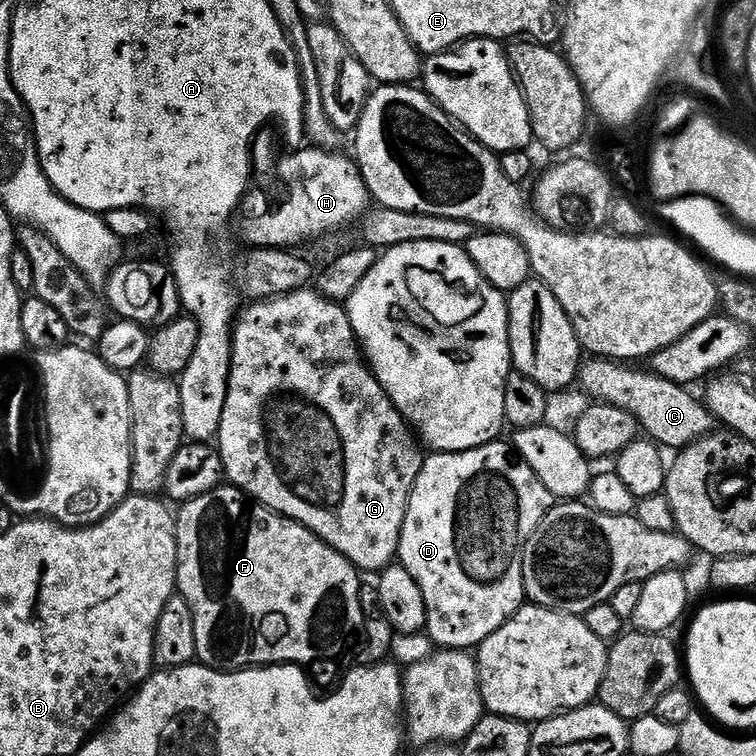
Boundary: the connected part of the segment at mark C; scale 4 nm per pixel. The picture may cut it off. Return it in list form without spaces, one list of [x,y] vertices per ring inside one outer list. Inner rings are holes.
[[[603,358],[585,359],[580,365],[578,388],[586,395],[593,396],[593,401],[618,406],[634,414],[641,429],[665,449],[683,450],[713,431],[712,413],[697,397],[696,401],[688,393],[691,391],[686,390],[685,385],[662,378],[651,370],[643,372],[640,366],[625,366],[623,363]]]

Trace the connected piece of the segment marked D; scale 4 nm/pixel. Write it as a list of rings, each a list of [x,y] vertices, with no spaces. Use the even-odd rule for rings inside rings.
[[[501,442],[483,444],[482,446],[471,448],[465,452],[437,452],[429,455],[427,459],[425,459],[422,470],[414,482],[412,493],[408,499],[408,505],[406,506],[406,518],[402,522],[402,534],[400,535],[400,551],[398,553],[398,560],[399,563],[404,565],[405,570],[414,578],[414,582],[418,582],[418,590],[422,590],[422,598],[426,598],[426,610],[428,611],[428,627],[426,629],[426,635],[432,639],[433,645],[440,650],[475,649],[486,638],[490,638],[490,634],[494,634],[494,630],[498,630],[501,626],[503,626],[504,623],[506,623],[506,621],[508,621],[508,619],[512,617],[513,614],[515,614],[525,603],[524,566],[526,563],[526,552],[524,556],[523,548],[527,546],[528,539],[530,539],[530,544],[533,537],[537,535],[538,529],[541,525],[543,525],[544,521],[547,520],[548,513],[551,512],[554,507],[554,498],[550,494],[550,490],[546,490],[546,486],[542,486],[542,482],[538,478],[538,474],[534,474],[534,470],[530,470],[529,465],[514,468],[514,462],[512,462],[512,460],[508,460],[508,456],[514,451],[513,445],[511,443],[500,443]],[[484,472],[498,472],[498,478],[512,478],[512,484],[514,484],[514,480],[516,480],[516,482],[518,482],[518,502],[516,502],[516,496],[514,496],[512,488],[508,488],[508,484],[504,484],[504,482],[508,482],[508,480],[498,480],[498,482],[496,482],[496,480],[488,480],[488,478],[482,478],[482,476],[484,476]],[[472,478],[482,478],[482,484],[484,484],[484,486],[490,486],[490,492],[484,492],[486,488],[482,488],[482,498],[484,498],[484,502],[486,502],[486,494],[488,494],[488,496],[490,496],[488,500],[490,500],[490,502],[496,502],[496,512],[490,508],[490,512],[484,512],[484,510],[482,510],[482,512],[468,512],[468,514],[464,512],[464,518],[460,518],[460,516],[456,518],[456,514],[454,514],[454,512],[456,512],[456,504],[458,504],[458,492],[460,492],[460,488],[462,488],[462,482],[470,482]],[[460,540],[464,540],[464,542],[472,542],[472,544],[468,544],[468,546],[474,546],[474,548],[456,548],[458,544],[454,544],[454,542],[460,542]],[[502,548],[506,548],[506,550],[504,550],[504,552],[506,552],[506,558],[504,558],[504,560],[500,558]]]

